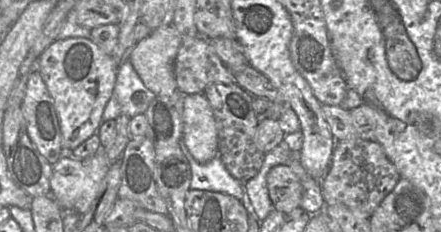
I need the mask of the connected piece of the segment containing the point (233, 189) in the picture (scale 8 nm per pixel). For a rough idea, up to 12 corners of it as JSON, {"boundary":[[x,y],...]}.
{"boundary":[[186,155],[191,190],[221,192],[242,200],[243,183],[219,156],[200,164]]}

